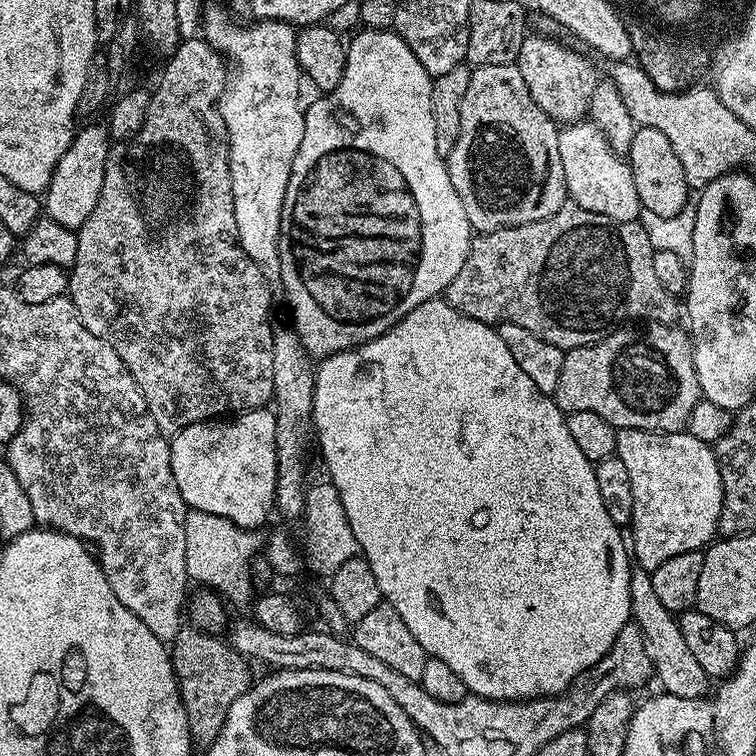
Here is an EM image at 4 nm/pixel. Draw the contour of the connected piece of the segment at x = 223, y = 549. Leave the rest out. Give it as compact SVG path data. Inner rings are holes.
M193 510L189 511L186 518L186 570L188 571L189 581L201 580L204 583L201 585L223 594L229 601L232 599L236 604L249 603L248 605L251 605L254 600L254 595L252 596L252 559L255 558L256 551L259 548L261 551L262 548L260 534L259 531L243 528L224 517Z

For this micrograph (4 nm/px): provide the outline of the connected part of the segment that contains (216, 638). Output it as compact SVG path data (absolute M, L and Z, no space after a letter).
M195 626L181 627L179 634L170 641L170 655L192 739L197 745L207 746L222 730L234 698L241 696L253 683L254 676L248 673L249 661L219 635Z

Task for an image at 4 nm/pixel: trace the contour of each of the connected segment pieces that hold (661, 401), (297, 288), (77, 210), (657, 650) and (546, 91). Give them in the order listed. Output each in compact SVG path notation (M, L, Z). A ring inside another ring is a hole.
M655 322L620 326L596 344L565 351L562 374L554 393L556 404L566 414L574 410L594 410L598 418L606 418L618 430L633 428L647 432L682 432L688 427L690 410L702 399L698 374L694 370L694 354L689 333L683 327Z
M364 28L352 41L347 41L346 47L348 53L346 70L342 70L342 82L338 82L332 92L321 94L314 106L305 111L302 146L298 146L298 154L294 154L294 166L290 170L290 182L286 186L280 219L278 284L279 287L284 287L284 296L292 311L290 324L298 334L300 347L312 358L333 356L370 342L386 334L386 330L393 328L422 302L437 299L441 294L447 293L450 282L454 282L458 270L462 270L462 262L466 262L474 239L474 230L466 218L462 198L458 198L458 190L454 190L454 182L450 182L445 157L438 154L438 145L434 143L434 114L430 110L433 76L428 73L426 66L422 66L422 62L418 62L418 58L414 58L414 50L406 46L404 39L395 30Z
M92 124L82 128L73 135L70 146L59 159L42 202L47 219L75 232L90 218L98 202L105 177L106 158L112 145L105 125Z
M643 570L633 571L630 578L630 602L632 620L642 630L644 651L648 653L648 658L652 662L655 679L660 679L660 684L664 687L661 689L667 695L678 698L699 700L707 697L710 692L710 678L706 670L702 670L702 665L694 659L694 654L690 654L689 648L686 647L686 638L682 638L677 617L670 610L666 610L658 594L654 594L654 582L649 573Z
M525 35L515 63L530 89L530 96L557 125L574 124L577 120L585 119L588 116L590 98L594 98L598 83L595 66L582 53L552 40L556 38L551 35L535 35Z

